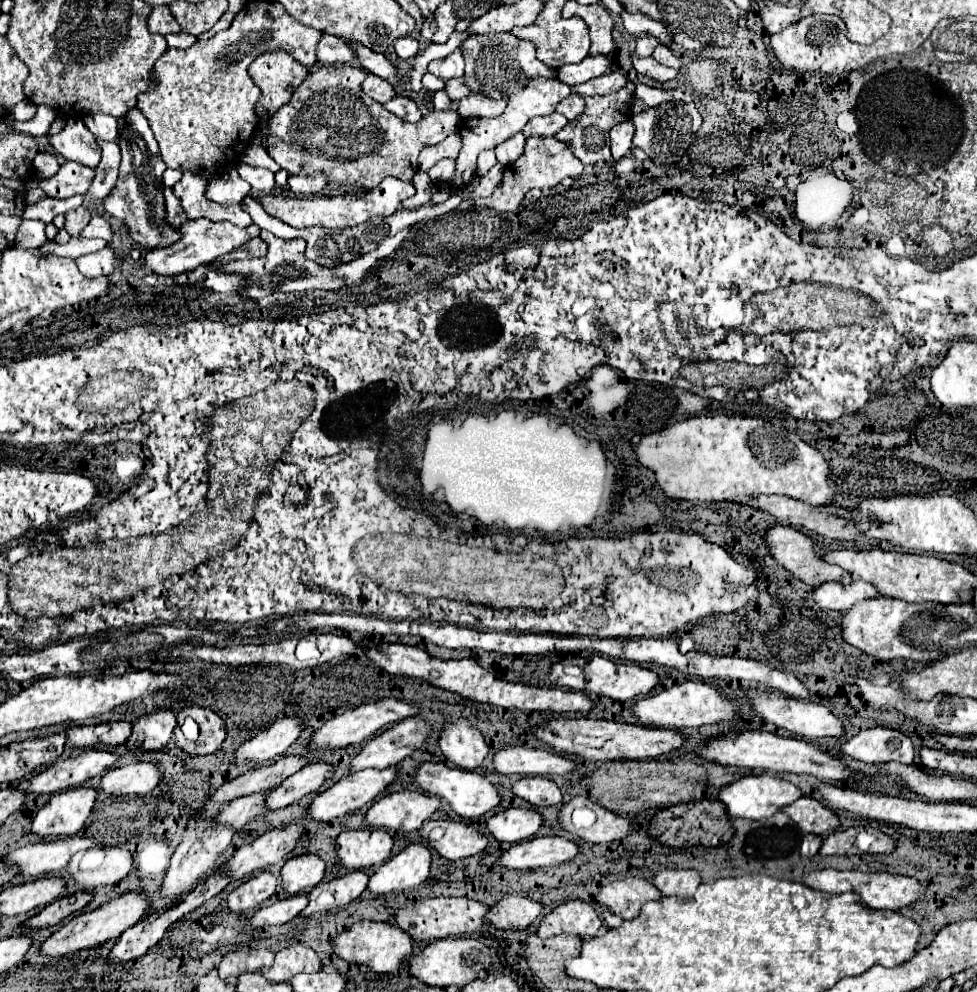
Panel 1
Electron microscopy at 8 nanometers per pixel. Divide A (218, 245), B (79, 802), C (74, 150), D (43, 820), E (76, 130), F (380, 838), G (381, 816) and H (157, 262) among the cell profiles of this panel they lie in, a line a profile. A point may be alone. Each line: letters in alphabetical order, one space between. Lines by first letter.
A H
B D
C E
F
G

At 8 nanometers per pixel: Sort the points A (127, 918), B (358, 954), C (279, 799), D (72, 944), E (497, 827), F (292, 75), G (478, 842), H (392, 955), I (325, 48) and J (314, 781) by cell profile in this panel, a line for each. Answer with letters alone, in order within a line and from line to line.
A D
B H
C J
E
F
G
I

